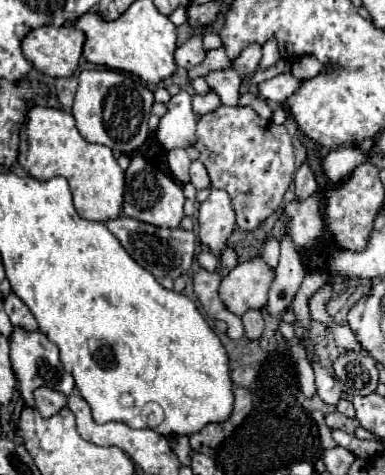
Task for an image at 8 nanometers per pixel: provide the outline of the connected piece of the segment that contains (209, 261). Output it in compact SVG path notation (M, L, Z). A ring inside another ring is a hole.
M200 251L198 263L200 263L200 267L204 267L206 271L214 271L216 265L218 265L218 259L216 259L210 251Z

